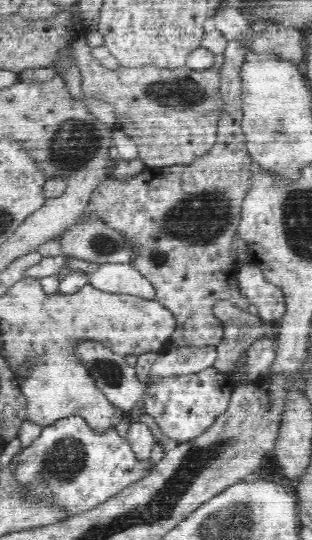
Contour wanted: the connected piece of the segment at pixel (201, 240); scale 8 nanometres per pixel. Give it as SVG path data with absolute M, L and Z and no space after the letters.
M265 18L261 21L252 22L252 34L246 37L243 41L228 42L228 46L225 48L223 54L225 56L223 67L220 69L220 93L222 96L222 108L220 109L220 116L218 121L218 134L216 137L216 144L204 155L200 155L199 158L193 160L193 162L187 165L171 165L163 166L159 168L145 167L135 178L131 180L113 180L108 178L105 182L102 182L97 189L91 194L90 200L85 204L85 211L81 216L77 217L77 220L64 231L60 231L57 235L60 239L60 244L63 247L65 255L76 257L83 261L89 261L91 264L102 265L109 263L131 263L133 266L139 269L142 276L145 276L150 282L153 288L156 290L156 299L166 306L175 317L177 326L175 332L171 335L169 345L175 347L205 347L205 346L217 346L217 344L223 342L224 330L223 323L219 318L213 315L213 306L219 302L219 300L228 300L231 304L234 304L241 310L252 310L247 298L245 298L238 290L238 268L243 266L246 262L246 258L249 255L249 247L246 245L245 239L242 238L237 230L240 223L240 210L243 204L243 199L247 196L249 188L249 179L252 177L252 171L257 170L255 162L252 162L249 158L249 153L246 150L246 139L242 129L242 102L241 102L241 87L242 87L242 75L241 68L245 62L245 54L251 49L255 39L265 28L269 28L273 22L265 21Z

